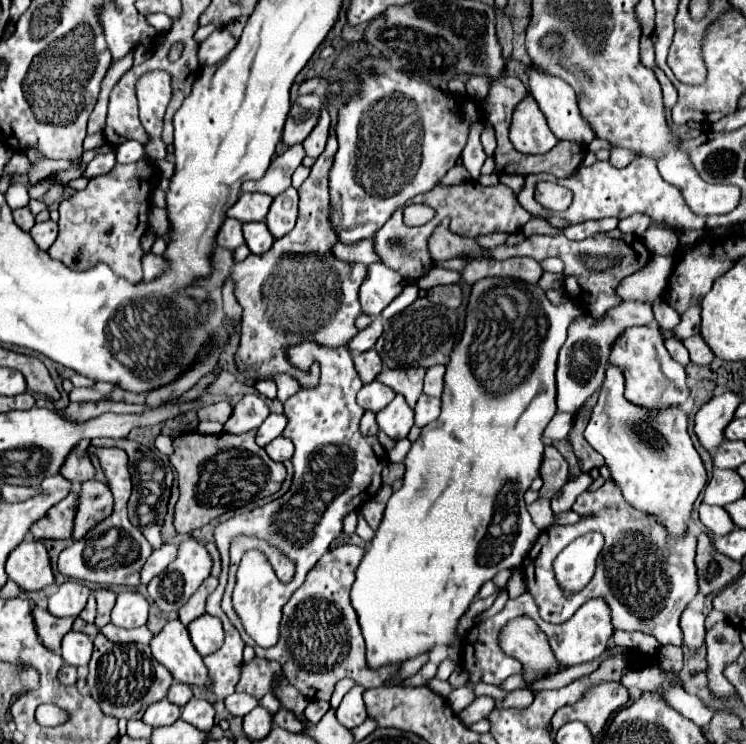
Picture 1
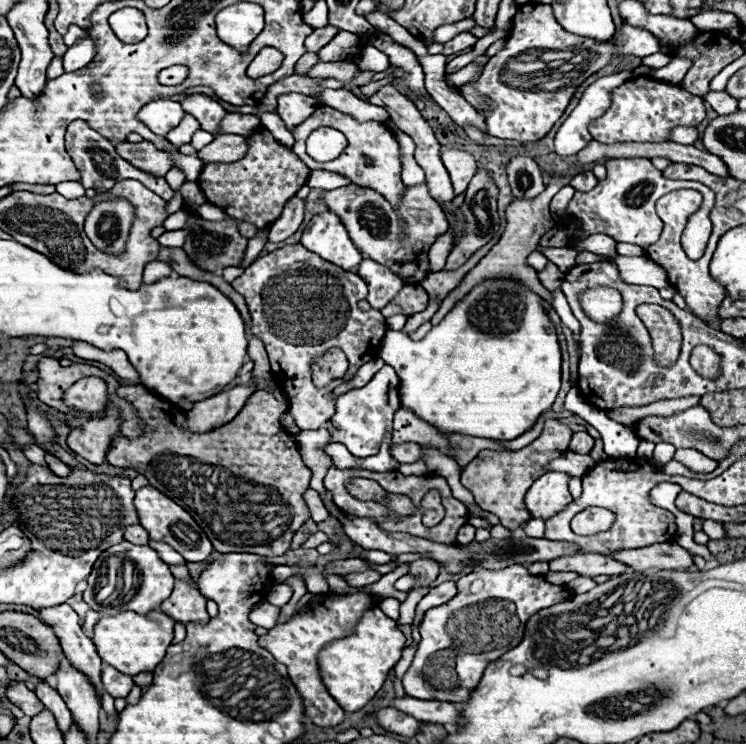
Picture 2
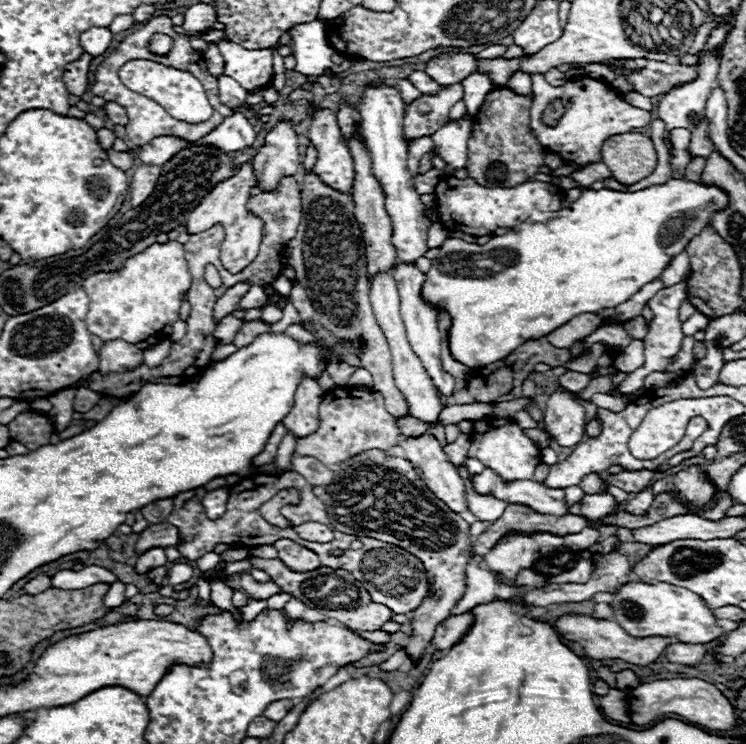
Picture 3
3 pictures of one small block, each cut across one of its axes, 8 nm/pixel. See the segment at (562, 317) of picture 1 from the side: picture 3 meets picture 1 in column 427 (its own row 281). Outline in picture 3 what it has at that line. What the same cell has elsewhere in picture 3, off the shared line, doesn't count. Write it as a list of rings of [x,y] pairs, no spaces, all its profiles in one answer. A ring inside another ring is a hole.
[[[670,178],[668,182],[664,184],[654,184],[650,188],[642,188],[642,190],[636,190],[636,192],[618,192],[618,190],[610,190],[610,188],[602,188],[602,190],[584,190],[582,196],[572,202],[568,208],[564,210],[558,210],[558,212],[534,212],[526,222],[514,226],[508,234],[502,234],[502,236],[492,236],[488,244],[484,246],[478,246],[478,244],[468,244],[460,238],[454,238],[454,236],[446,236],[442,248],[440,248],[440,254],[438,258],[432,262],[434,266],[430,268],[430,272],[426,274],[426,282],[424,282],[424,288],[422,288],[422,294],[424,298],[430,302],[430,304],[438,304],[442,302],[446,306],[446,310],[452,314],[454,318],[454,324],[450,328],[450,352],[452,356],[470,366],[470,368],[482,368],[484,364],[492,364],[496,360],[502,360],[506,358],[508,354],[512,354],[520,344],[524,344],[524,340],[532,338],[532,336],[544,336],[548,332],[552,332],[554,328],[566,324],[568,320],[572,320],[572,316],[578,316],[578,314],[594,314],[594,312],[600,312],[604,308],[616,308],[618,304],[626,302],[630,296],[634,296],[644,284],[656,280],[662,276],[662,272],[666,270],[666,266],[670,264],[670,260],[674,256],[678,256],[680,252],[686,250],[688,242],[698,236],[710,222],[712,222],[712,216],[714,212],[720,212],[720,210],[726,210],[728,208],[728,194],[718,188],[718,186],[704,186],[700,182],[690,182],[690,180],[684,180],[684,178]],[[452,264],[462,264],[462,272],[456,272],[458,268],[452,268]]]

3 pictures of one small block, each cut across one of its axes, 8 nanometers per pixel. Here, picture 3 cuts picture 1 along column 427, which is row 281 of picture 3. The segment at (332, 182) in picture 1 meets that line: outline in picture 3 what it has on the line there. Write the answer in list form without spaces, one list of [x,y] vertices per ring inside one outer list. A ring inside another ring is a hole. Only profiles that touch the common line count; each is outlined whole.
[[[176,240],[166,244],[154,242],[146,250],[134,254],[118,272],[96,272],[82,282],[82,290],[90,298],[86,326],[102,342],[124,340],[128,344],[144,342],[158,334],[164,326],[178,320],[182,294],[190,290],[192,276],[184,258],[184,248]]]

